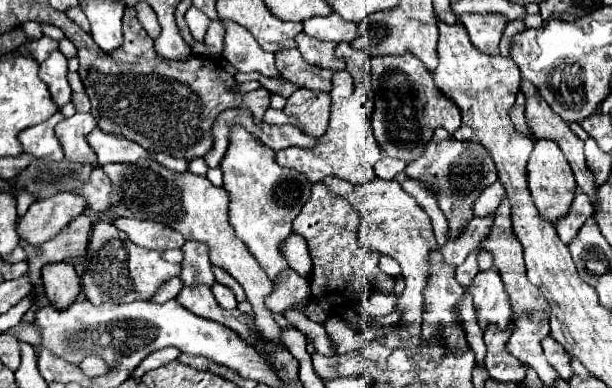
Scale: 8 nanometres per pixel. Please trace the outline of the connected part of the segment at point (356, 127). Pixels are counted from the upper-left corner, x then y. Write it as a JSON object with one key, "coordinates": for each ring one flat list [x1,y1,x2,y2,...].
{"coordinates":[[336,71,332,79,332,115,328,131,318,139,318,145,314,149,300,149,300,147,288,147,282,151,276,151,276,163,282,167,296,169,302,173,310,183,324,181,324,177,340,177,354,185,358,183,370,183,376,179,374,163,380,159,380,149,374,139,371,125,371,115,374,110,374,92,370,83,370,95,372,103,364,97,356,97,354,93,354,80,348,71]]}

